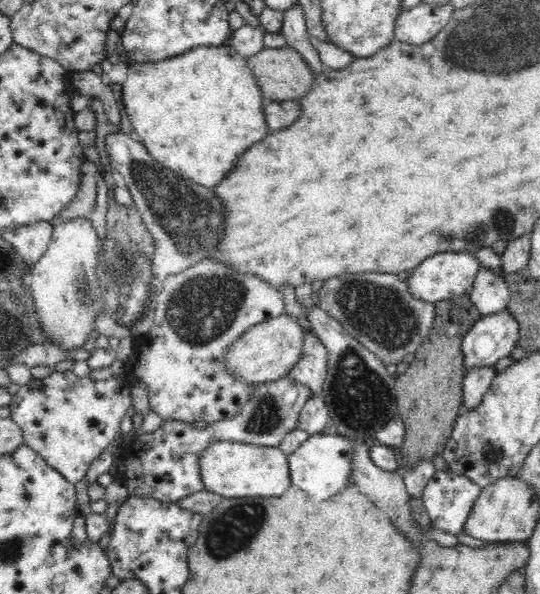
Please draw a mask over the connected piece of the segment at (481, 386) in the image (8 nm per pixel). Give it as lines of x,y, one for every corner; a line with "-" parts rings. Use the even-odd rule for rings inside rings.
495,367
474,368
467,372
462,382
462,408
475,409
496,375

